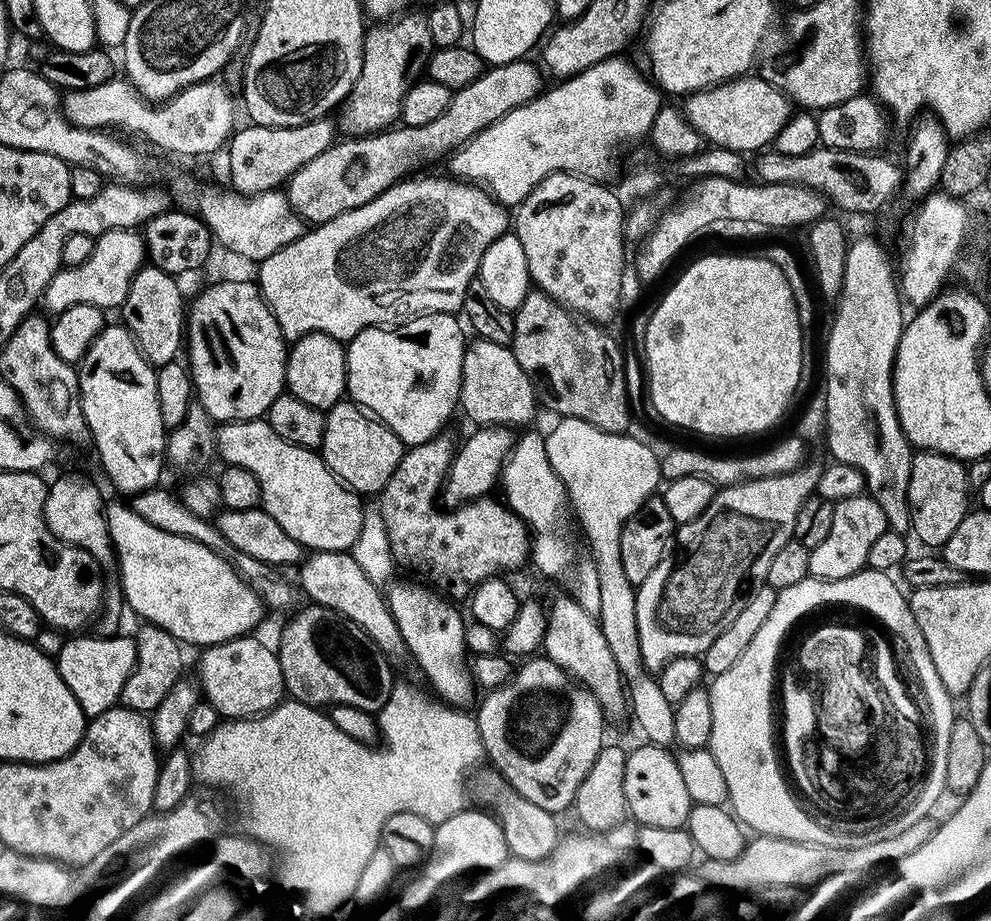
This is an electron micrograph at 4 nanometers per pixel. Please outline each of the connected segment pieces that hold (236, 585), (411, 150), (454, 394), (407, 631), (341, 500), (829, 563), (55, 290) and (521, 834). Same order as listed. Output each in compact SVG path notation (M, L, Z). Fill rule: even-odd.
M109 503L106 508L109 536L115 549L115 567L120 567L118 585L123 592L125 605L133 608L141 617L141 621L157 624L162 630L169 632L181 645L200 644L211 646L227 640L236 640L247 636L260 624L266 613L266 605L260 595L240 576L231 563L220 557L215 548L194 542L185 536L170 534L166 530L158 530L158 526L150 526L138 513L133 512L127 503Z
M531 59L515 60L509 64L497 64L483 71L481 76L469 85L453 91L450 106L434 122L426 122L426 126L392 126L383 132L369 134L367 136L353 136L351 138L337 139L318 158L306 162L286 181L286 195L288 205L301 220L315 226L333 220L338 214L354 210L382 194L385 190L405 177L407 168L420 164L423 160L436 160L447 157L449 154L461 148L470 138L474 138L486 126L490 126L518 106L530 102L535 96L540 95L545 87L545 77L541 69L531 64Z
M428 312L399 326L367 328L347 341L347 395L394 430L406 446L441 435L444 423L457 411L466 339L456 319L451 312Z
M420 582L393 583L387 589L388 609L398 626L398 634L408 647L409 657L424 671L439 699L449 706L468 706L472 700L474 681L470 664L464 660L464 620L451 599ZM393 587L393 588L392 588ZM392 588L392 589L391 589Z
M261 418L221 423L216 428L216 452L219 459L220 456L224 459L225 465L242 466L242 470L250 470L250 474L258 478L264 511L269 512L274 522L278 522L278 526L282 526L282 530L286 530L286 534L290 534L290 538L294 538L305 549L317 552L346 552L354 546L362 528L365 505L360 502L361 497L357 493L337 480L336 475L324 465L323 456L313 449L294 446L286 442L286 438L278 438L278 434L270 430L267 419Z
M869 494L838 500L835 505L830 534L826 534L826 538L822 538L822 542L818 542L808 554L808 575L817 580L841 580L861 571L866 565L871 543L888 528L886 515Z
M114 228L98 237L92 257L82 266L62 268L56 272L48 283L42 300L48 303L52 314L62 313L71 305L94 305L101 310L117 309L123 305L129 292L129 284L145 260L143 235L136 230Z
M481 767L475 775L470 780L471 795L473 797L476 795L482 803L489 804L484 806L491 809L496 819L500 821L509 853L518 860L538 860L547 856L558 840L557 817L553 813L542 810L542 806L534 806L534 802L522 798L522 794L511 788L504 777L491 767Z

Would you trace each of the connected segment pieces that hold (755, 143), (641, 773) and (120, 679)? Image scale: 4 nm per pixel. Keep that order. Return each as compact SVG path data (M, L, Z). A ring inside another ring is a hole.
M745 74L723 80L711 88L687 93L682 100L682 111L690 126L694 126L709 145L741 154L756 154L775 141L788 117L793 115L794 108L788 97L766 82L763 76Z
M641 743L641 748L631 749L626 758L624 789L628 803L628 816L637 820L637 825L649 828L682 828L687 825L688 815L693 810L690 794L682 782L682 770L678 770L675 755L658 744Z
M76 634L65 639L68 641L61 646L60 653L55 653L54 659L62 682L66 682L66 686L70 686L70 694L74 694L74 698L78 698L78 706L82 706L85 717L91 718L117 707L122 694L122 686L126 686L126 678L130 678L133 668L136 667L136 641L131 635L124 636L124 634L112 636L84 635L88 634Z

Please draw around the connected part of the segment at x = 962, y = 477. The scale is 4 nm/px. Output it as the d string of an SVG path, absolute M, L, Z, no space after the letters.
M917 451L912 458L909 484L909 512L912 515L911 531L930 547L939 549L958 530L958 522L968 515L968 469L965 461L940 452Z

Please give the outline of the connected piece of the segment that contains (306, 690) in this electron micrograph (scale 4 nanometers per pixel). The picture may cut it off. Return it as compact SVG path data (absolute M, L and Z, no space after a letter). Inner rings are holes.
M309 603L307 607L301 612L293 611L288 625L280 632L278 655L287 695L293 700L300 700L303 704L313 706L345 704L346 706L354 706L358 710L366 710L373 714L378 713L390 698L394 685L393 665L388 657L358 625L350 622L345 616L339 616L337 612L324 608L321 604Z

